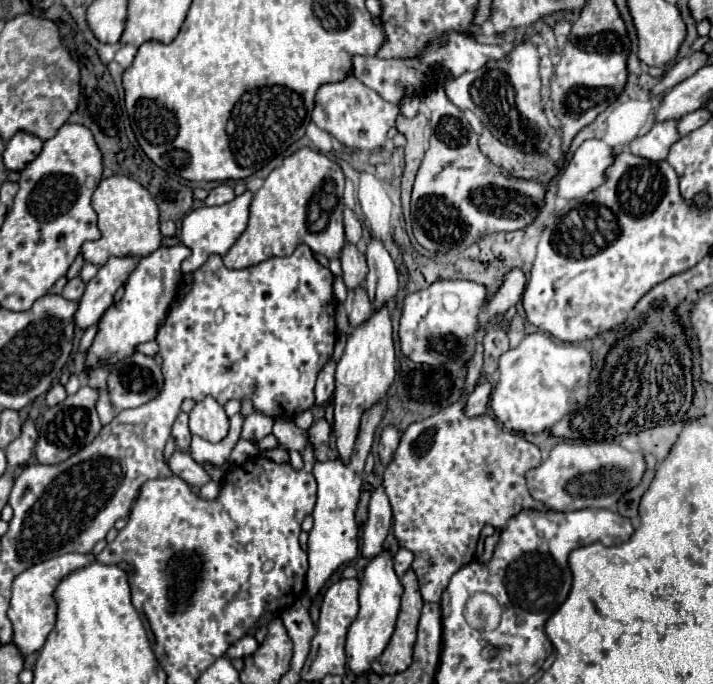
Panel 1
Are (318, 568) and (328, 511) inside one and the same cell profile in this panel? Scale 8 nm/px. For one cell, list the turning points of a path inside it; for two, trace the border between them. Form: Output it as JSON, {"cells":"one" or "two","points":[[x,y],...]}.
{"cells":"one","points":[[333,540]]}

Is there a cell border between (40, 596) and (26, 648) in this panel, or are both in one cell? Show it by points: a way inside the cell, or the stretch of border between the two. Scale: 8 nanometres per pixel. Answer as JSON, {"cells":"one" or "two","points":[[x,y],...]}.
{"cells":"one","points":[[34,622]]}

